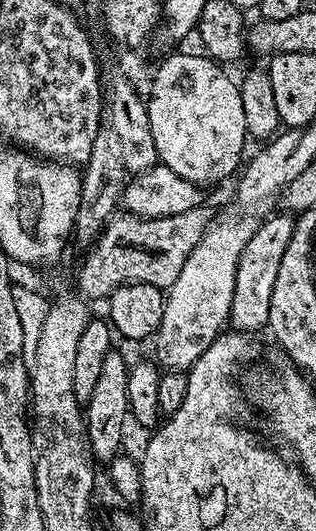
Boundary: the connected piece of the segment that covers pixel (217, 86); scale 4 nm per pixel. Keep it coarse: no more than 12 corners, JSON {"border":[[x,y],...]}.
{"border":[[164,58],[145,104],[159,162],[207,187],[239,172],[235,78]]}

